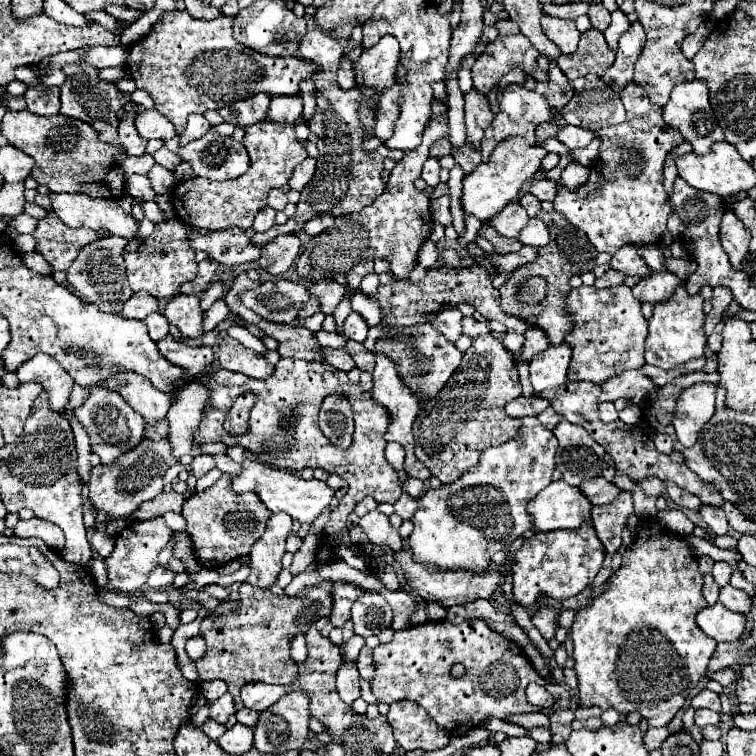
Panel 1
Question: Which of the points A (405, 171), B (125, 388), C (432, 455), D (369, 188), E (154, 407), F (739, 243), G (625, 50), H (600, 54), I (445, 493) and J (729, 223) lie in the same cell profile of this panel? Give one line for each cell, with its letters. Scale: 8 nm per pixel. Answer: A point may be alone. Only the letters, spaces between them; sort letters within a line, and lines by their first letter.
A
B E
C
D
F J
G
H
I

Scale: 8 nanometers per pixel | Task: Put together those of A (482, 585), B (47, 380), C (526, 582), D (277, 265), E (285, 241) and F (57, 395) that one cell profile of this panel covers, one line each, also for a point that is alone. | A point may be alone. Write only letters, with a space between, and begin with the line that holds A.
A
B F
C
D E

